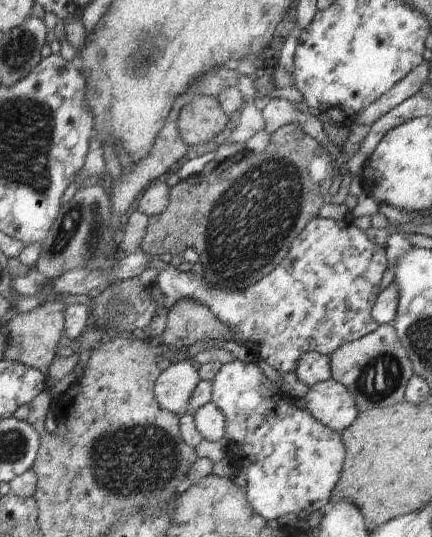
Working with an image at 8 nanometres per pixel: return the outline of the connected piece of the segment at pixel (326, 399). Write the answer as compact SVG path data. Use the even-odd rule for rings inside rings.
M333 379L309 386L304 398L309 414L337 433L349 428L357 418L358 410L349 390Z

